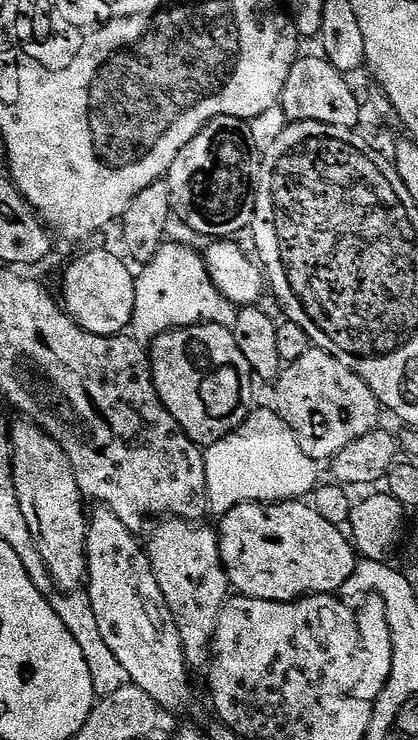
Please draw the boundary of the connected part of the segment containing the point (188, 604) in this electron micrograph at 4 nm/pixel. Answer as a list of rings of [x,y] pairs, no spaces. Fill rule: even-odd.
[[[164,518],[159,521],[152,541],[147,541],[146,551],[154,574],[158,578],[158,586],[162,586],[162,594],[166,594],[166,602],[174,614],[178,632],[184,646],[187,663],[191,666],[203,667],[208,660],[213,635],[217,630],[218,618],[224,609],[224,604],[230,596],[228,572],[224,566],[222,555],[222,540],[218,532],[207,522]]]

